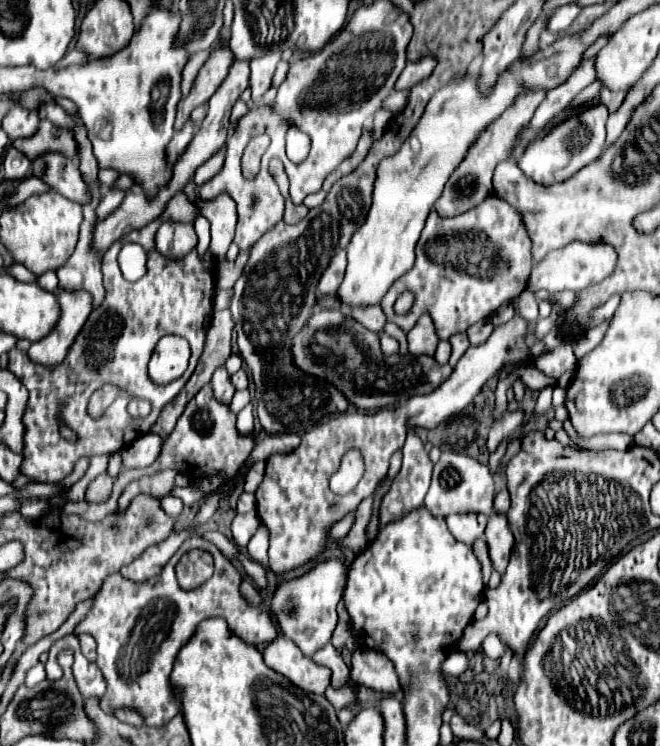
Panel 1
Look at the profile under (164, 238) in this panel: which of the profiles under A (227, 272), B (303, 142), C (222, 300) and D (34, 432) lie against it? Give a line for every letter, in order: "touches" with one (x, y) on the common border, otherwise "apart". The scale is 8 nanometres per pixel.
A: apart
B: apart
C: apart
D: touches (162, 255)

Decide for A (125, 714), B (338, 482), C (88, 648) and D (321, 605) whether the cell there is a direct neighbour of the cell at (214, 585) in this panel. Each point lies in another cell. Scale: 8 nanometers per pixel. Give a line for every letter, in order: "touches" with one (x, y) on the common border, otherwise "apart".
A: touches (132, 707)
B: apart
C: touches (94, 641)
D: touches (272, 620)

